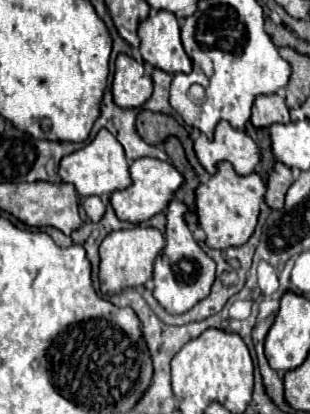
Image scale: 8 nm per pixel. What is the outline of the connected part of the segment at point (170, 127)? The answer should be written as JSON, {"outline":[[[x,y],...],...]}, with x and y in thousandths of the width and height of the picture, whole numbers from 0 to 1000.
{"outline":[[[458,266],[458,271],[445,275],[439,309],[445,309],[445,324],[458,329],[458,338],[477,343],[477,348],[516,348],[516,343],[529,343],[542,329],[568,329],[568,333],[587,343],[587,353],[594,353],[594,362],[600,362],[600,377],[606,377],[613,396],[626,401],[645,440],[671,435],[671,415],[665,415],[665,411],[652,406],[652,396],[639,391],[606,319],[600,319],[555,280],[503,275],[503,271],[484,271],[484,266]]]}

